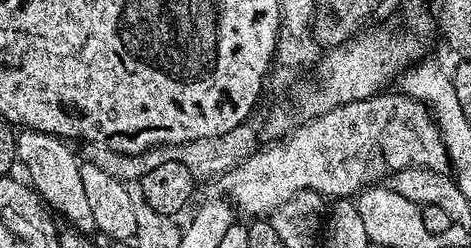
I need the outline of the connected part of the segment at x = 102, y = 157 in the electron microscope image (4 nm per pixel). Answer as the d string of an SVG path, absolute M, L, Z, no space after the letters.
M247 119L236 127L232 127L232 131L224 131L224 135L185 141L183 145L159 145L152 149L146 149L143 153L117 153L101 143L86 143L81 146L80 157L85 164L100 167L100 171L112 175L112 179L123 183L141 182L142 177L148 175L148 171L153 171L155 167L173 161L184 163L188 167L188 171L192 171L195 179L202 179L202 177L220 179L226 173L231 173L237 165L249 159L259 145L258 125L254 119Z

